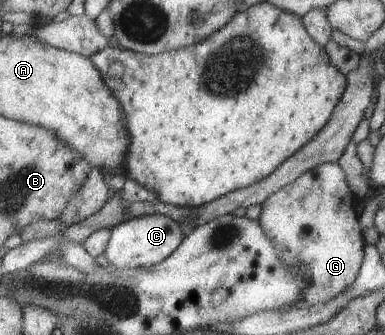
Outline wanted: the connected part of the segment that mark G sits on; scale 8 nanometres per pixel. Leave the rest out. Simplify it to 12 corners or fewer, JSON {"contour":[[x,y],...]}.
{"contour":[[336,161],[261,204],[281,263],[307,281],[282,311],[326,304],[366,246]]}

